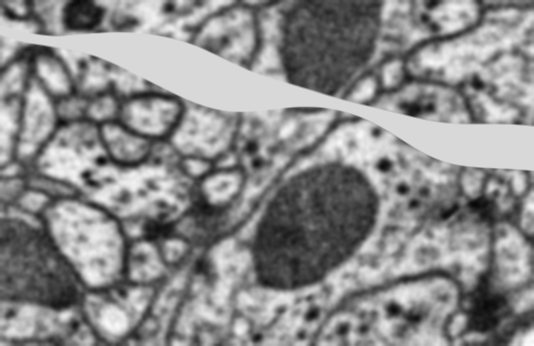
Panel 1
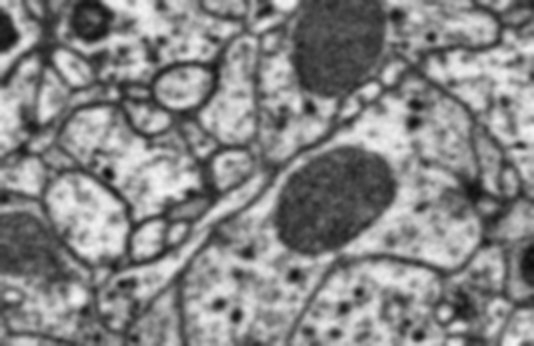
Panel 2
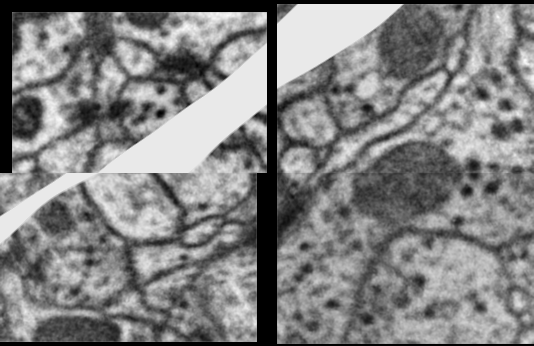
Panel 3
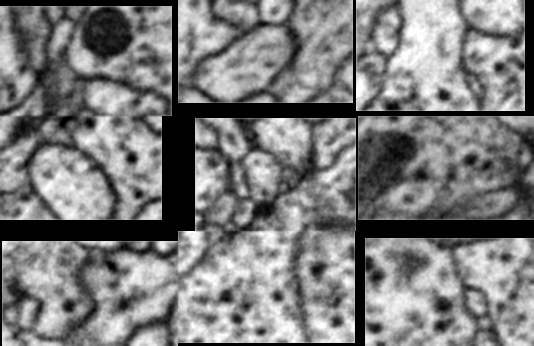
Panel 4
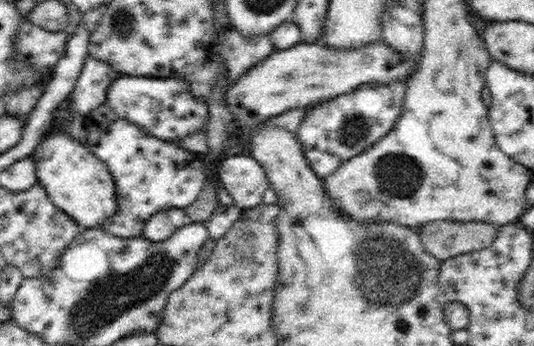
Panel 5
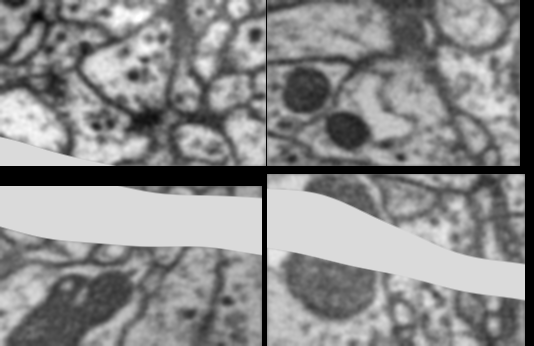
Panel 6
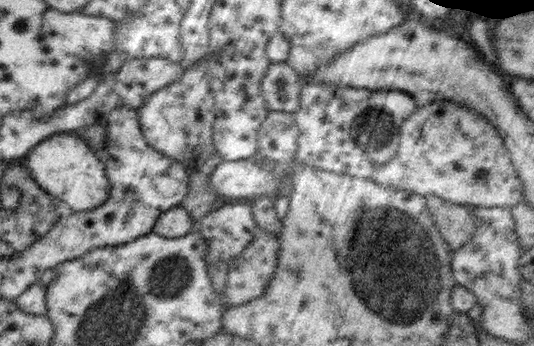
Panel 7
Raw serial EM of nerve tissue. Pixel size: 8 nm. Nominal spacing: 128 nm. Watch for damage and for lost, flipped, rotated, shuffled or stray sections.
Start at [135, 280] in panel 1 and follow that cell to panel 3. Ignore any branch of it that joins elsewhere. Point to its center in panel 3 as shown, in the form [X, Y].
[198, 235]

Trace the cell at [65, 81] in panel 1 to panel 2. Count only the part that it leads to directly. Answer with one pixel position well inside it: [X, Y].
[75, 71]

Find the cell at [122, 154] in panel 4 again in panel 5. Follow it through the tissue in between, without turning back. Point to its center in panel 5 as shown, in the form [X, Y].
[151, 176]

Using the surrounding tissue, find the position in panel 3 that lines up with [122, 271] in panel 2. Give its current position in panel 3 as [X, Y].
[175, 257]

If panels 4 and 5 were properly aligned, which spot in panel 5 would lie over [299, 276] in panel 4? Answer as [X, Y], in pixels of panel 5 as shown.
[296, 288]

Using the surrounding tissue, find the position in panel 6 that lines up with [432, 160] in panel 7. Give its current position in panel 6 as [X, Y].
[368, 129]

